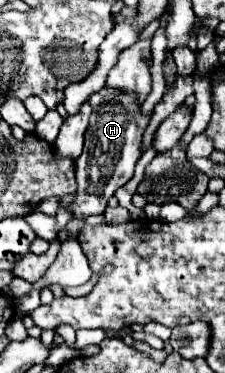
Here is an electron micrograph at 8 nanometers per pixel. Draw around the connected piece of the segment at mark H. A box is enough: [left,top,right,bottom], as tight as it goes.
[67,85,149,219]

